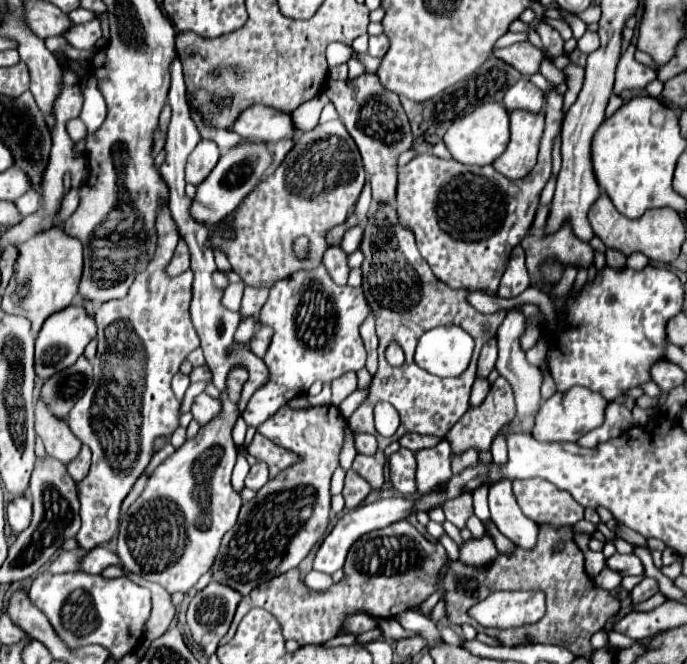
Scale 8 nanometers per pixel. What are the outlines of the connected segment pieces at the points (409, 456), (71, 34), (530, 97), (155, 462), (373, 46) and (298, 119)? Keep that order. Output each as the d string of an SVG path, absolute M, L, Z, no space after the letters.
M400 449L394 455L390 455L388 461L390 461L390 479L394 483L394 489L398 489L402 495L414 495L416 493L414 451Z
M92 19L82 25L72 25L70 31L66 31L66 35L62 35L62 37L68 41L68 45L72 45L76 49L90 49L102 37L102 27L100 27L98 19Z
M520 79L514 87L506 91L502 105L506 107L506 111L522 109L530 113L540 113L542 111L542 91L534 83Z
M162 447L162 449L160 449L160 451L156 453L156 455L154 455L154 459L150 461L150 465L148 465L146 473L150 475L150 473L152 473L152 471L154 471L156 467L158 467L158 465L160 465L160 463L162 463L162 461L164 461L166 457L168 457L168 455L172 455L172 453L174 453L175 450L176 449L174 447Z
M378 35L378 37L370 37L370 47L368 47L368 53L372 57L384 57L386 51L390 47L390 41L386 35Z
M318 95L306 103L302 103L298 109L292 111L292 123L294 123L294 129L296 133L306 133L310 129L314 129L318 125L318 117L320 117L320 111L322 107L328 103L326 95Z

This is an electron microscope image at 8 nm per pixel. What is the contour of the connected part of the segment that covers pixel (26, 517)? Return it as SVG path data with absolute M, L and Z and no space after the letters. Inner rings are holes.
M28 495L22 497L14 497L10 501L10 505L6 507L6 515L8 515L8 523L12 529L12 537L20 535L28 525L30 525L30 517L32 517L32 499Z

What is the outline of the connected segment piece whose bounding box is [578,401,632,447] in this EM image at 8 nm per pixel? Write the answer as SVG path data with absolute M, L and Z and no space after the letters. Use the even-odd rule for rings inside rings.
M610 401L608 409L606 409L606 421L602 427L586 433L578 445L582 447L596 447L602 441L608 441L612 437L622 435L624 431L628 431L632 427L632 413L628 407L624 407L618 401Z

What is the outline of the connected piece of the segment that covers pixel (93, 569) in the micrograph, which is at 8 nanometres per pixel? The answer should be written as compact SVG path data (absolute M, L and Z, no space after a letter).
M104 545L88 551L88 555L82 561L82 569L86 573L102 573L108 565L120 565L120 559L110 547Z

